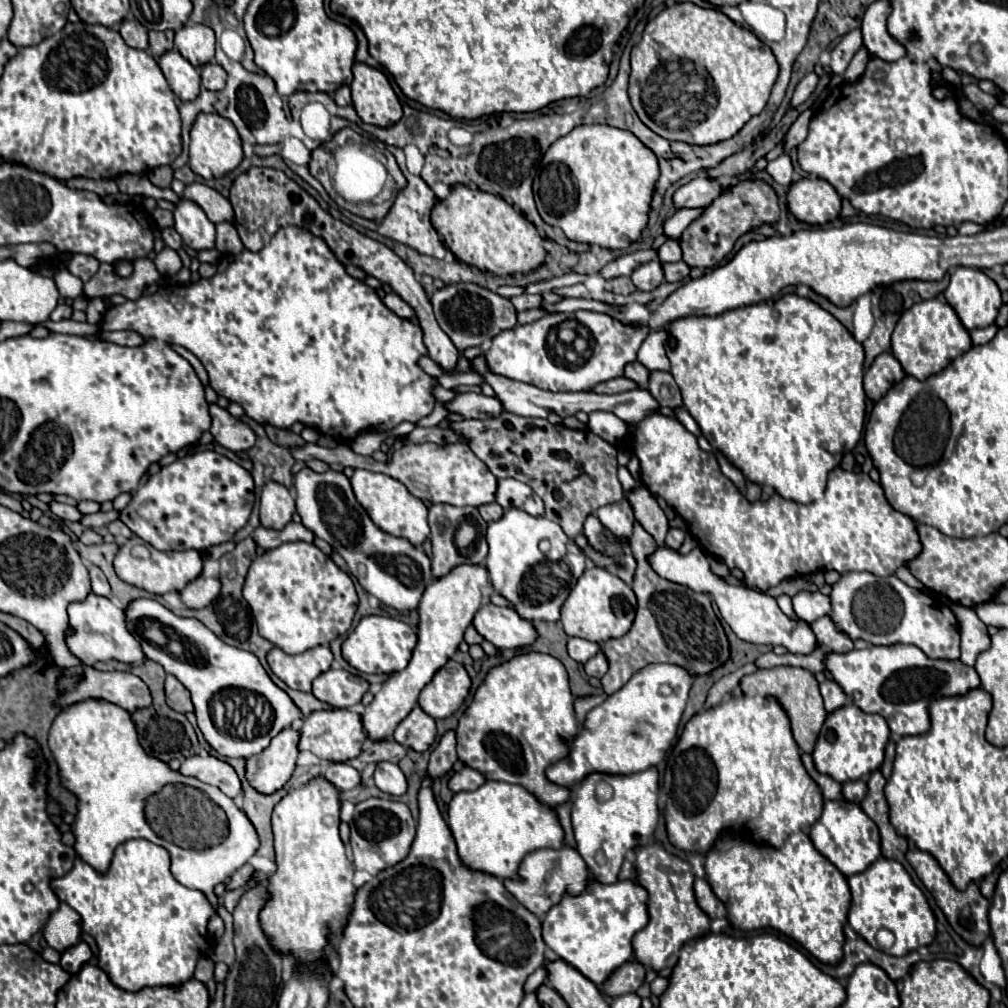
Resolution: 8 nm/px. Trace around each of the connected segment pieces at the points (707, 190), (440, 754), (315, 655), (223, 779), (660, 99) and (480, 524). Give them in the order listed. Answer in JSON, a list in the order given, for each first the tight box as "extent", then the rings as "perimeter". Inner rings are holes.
[{"extent":[673,174,721,210],"perimeter":[[[699,174],[695,180],[681,186],[673,194],[673,206],[675,206],[675,210],[705,208],[719,196],[719,192],[721,192],[721,186],[717,184],[717,180],[709,180],[707,176]]]},{"extent":[429,732,457,780],"perimeter":[[[447,732],[441,740],[439,746],[431,752],[429,760],[429,778],[435,780],[439,776],[447,776],[457,762],[457,752],[455,752],[455,732]]]},{"extent":[267,646,333,692],"perimeter":[[[317,646],[297,656],[289,656],[281,648],[273,648],[267,656],[267,662],[271,672],[289,688],[311,692],[311,682],[331,668],[333,654],[327,646]]]},{"extent":[179,756,243,798],"perimeter":[[[215,756],[185,758],[179,772],[183,776],[193,776],[193,778],[205,782],[205,784],[217,786],[229,798],[235,798],[237,794],[243,794],[241,780],[237,776],[237,772],[233,770],[233,766],[227,764],[225,760],[215,758]]]},{"extent":[629,2,779,146],"perimeter":[[[681,2],[675,4],[671,8],[665,8],[661,14],[657,14],[643,30],[643,38],[641,42],[631,50],[631,76],[629,76],[629,98],[631,104],[639,116],[639,120],[651,128],[655,134],[659,134],[661,138],[667,140],[679,140],[679,142],[687,142],[687,144],[699,144],[699,146],[707,146],[707,144],[717,144],[723,140],[729,140],[731,136],[735,136],[753,116],[757,116],[771,94],[771,88],[775,84],[779,74],[779,64],[775,60],[775,54],[771,52],[769,46],[765,46],[751,30],[737,26],[731,18],[727,18],[721,10],[713,10],[713,8],[699,8],[691,2]]]},{"extent":[429,504,487,580],"perimeter":[[[433,504],[429,508],[429,528],[431,528],[431,544],[433,544],[433,556],[431,556],[431,562],[433,562],[433,578],[439,580],[443,576],[447,576],[451,570],[455,570],[457,566],[461,564],[483,564],[485,562],[485,556],[487,556],[487,542],[485,542],[485,520],[481,520],[477,508],[453,508],[451,504]],[[463,522],[469,522],[475,532],[477,532],[477,538],[473,542],[473,548],[471,550],[465,550],[461,552],[455,544],[455,532],[459,530],[459,526]]]}]

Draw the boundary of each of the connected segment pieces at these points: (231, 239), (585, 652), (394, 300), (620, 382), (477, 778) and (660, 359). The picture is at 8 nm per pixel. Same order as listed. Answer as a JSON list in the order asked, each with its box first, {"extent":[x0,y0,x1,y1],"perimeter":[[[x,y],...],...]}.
[{"extent":[217,222,245,254],"perimeter":[[[231,222],[217,224],[217,246],[221,254],[239,254],[245,250],[235,226]]]},{"extent":[567,638,601,664],"perimeter":[[[569,638],[567,642],[567,650],[569,650],[569,656],[579,662],[579,664],[585,664],[587,660],[591,660],[601,648],[597,642],[589,642],[589,640],[583,640],[583,638]]]},{"extent":[383,294,417,320],"perimeter":[[[387,294],[383,300],[385,300],[385,306],[387,306],[389,310],[393,310],[397,316],[407,318],[407,320],[415,320],[415,318],[417,318],[415,310],[413,310],[401,296],[397,296],[397,294]]]},{"extent":[593,378,639,394],"perimeter":[[[613,378],[613,380],[607,380],[607,382],[599,382],[593,388],[593,392],[597,392],[597,394],[617,394],[617,392],[633,390],[633,388],[639,388],[637,384],[633,384],[633,380],[629,380],[629,378]]]},{"extent":[449,766,487,792],"perimeter":[[[465,766],[463,770],[455,772],[451,778],[449,778],[449,788],[453,792],[463,792],[463,790],[477,790],[481,784],[485,784],[487,778],[483,772],[475,770],[475,768],[469,768]]]},{"extent":[637,330,671,370],"perimeter":[[[665,330],[651,332],[641,344],[637,352],[637,360],[649,370],[669,370],[669,360],[665,356],[667,342],[671,342],[671,338],[667,336]]]}]

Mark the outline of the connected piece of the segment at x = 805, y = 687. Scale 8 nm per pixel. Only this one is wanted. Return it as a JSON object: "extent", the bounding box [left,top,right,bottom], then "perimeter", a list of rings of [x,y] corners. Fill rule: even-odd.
{"extent":[739,666,827,754],"perimeter":[[[775,666],[769,670],[757,670],[755,674],[749,674],[741,680],[739,684],[743,694],[773,694],[777,696],[777,700],[781,702],[781,706],[787,710],[789,718],[791,718],[791,730],[793,730],[793,738],[799,744],[799,748],[805,754],[811,754],[819,736],[819,730],[827,718],[821,694],[819,694],[819,682],[815,680],[815,676],[805,670],[805,668],[795,668],[795,666]]]}

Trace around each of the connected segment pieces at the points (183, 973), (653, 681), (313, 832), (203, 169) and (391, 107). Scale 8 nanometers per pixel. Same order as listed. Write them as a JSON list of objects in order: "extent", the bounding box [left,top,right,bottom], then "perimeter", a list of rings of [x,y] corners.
[{"extent":[51,838,215,992],"perimeter":[[[139,838],[139,840],[127,840],[127,842],[123,842],[121,846],[117,846],[117,850],[115,850],[115,854],[113,854],[113,860],[111,860],[111,864],[109,864],[109,870],[107,870],[107,872],[95,870],[95,868],[93,868],[91,864],[87,864],[81,856],[77,856],[75,862],[73,862],[73,868],[71,868],[65,876],[51,880],[51,888],[53,888],[53,892],[57,894],[57,898],[59,898],[61,902],[69,904],[69,906],[81,916],[81,920],[83,920],[83,932],[89,934],[89,936],[93,936],[93,940],[95,940],[95,944],[97,944],[97,948],[99,948],[99,968],[101,968],[103,972],[107,972],[109,978],[111,978],[119,988],[125,988],[125,990],[131,990],[131,992],[139,992],[139,990],[143,990],[143,988],[153,988],[153,986],[157,986],[157,984],[181,984],[181,980],[193,978],[193,970],[195,970],[197,960],[199,960],[201,956],[205,956],[205,954],[209,952],[209,948],[211,948],[211,944],[207,944],[207,920],[215,914],[215,910],[211,908],[207,896],[205,896],[201,890],[193,890],[193,888],[187,888],[187,886],[179,884],[179,882],[175,880],[175,876],[171,874],[171,856],[169,856],[169,852],[167,852],[163,846],[157,846],[157,844],[149,842],[149,840],[143,840],[143,838]]]},{"extent":[547,664,693,790],"perimeter":[[[649,664],[637,672],[619,692],[607,696],[587,712],[579,732],[569,742],[569,754],[547,768],[547,780],[567,790],[577,788],[591,774],[629,776],[657,766],[669,750],[693,678],[673,664]]]},{"extent":[261,776,355,962],"perimeter":[[[323,776],[311,778],[309,782],[293,788],[273,810],[273,834],[275,834],[275,854],[277,872],[269,880],[271,900],[261,910],[261,926],[265,934],[273,940],[273,946],[283,954],[295,954],[299,962],[311,962],[315,958],[329,958],[331,936],[341,932],[343,918],[349,914],[355,888],[353,888],[353,866],[347,860],[345,846],[339,838],[339,810],[341,810],[341,790],[329,784]]]},{"extent":[189,112,243,180],"perimeter":[[[201,112],[191,128],[191,144],[189,144],[189,166],[195,174],[203,176],[205,180],[209,178],[219,178],[233,168],[239,166],[243,160],[243,150],[241,150],[241,138],[235,128],[235,124],[219,114],[205,114]]]},{"extent":[353,64,403,128],"perimeter":[[[353,64],[353,108],[365,124],[375,124],[381,128],[393,126],[401,120],[403,108],[393,92],[389,78],[367,64]]]}]

